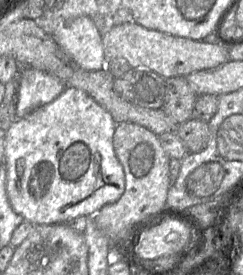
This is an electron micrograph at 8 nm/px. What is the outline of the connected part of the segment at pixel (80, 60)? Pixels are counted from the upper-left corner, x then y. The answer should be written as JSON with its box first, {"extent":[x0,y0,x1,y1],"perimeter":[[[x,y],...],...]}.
{"extent":[51,17,106,71],"perimeter":[[[77,17],[70,21],[66,26],[57,27],[51,36],[78,67],[87,71],[106,69],[106,58],[104,55],[102,36],[92,19],[89,17]]]}

